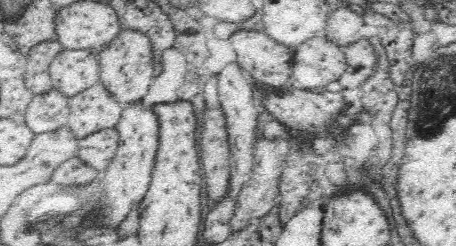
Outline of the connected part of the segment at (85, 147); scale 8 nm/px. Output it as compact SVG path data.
M116 128L104 129L78 142L76 157L84 164L103 173L110 160L115 157L119 144L119 134Z

